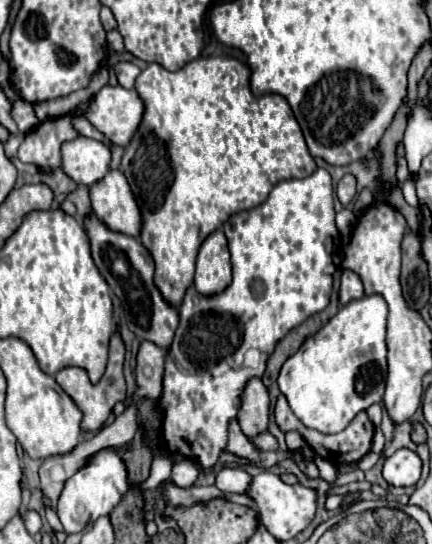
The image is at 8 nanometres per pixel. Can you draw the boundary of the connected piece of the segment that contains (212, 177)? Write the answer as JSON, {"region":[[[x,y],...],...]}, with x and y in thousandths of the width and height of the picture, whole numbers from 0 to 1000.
{"region":[[[509,101],[454,107],[426,125],[394,132],[370,118],[343,118],[315,143],[315,165],[333,184],[333,217],[292,268],[282,316],[329,386],[329,449],[356,474],[356,518],[398,563],[417,563],[431,529],[449,511],[454,467],[472,438],[505,423],[537,393],[606,375],[634,338],[708,327],[731,313],[699,239],[648,173],[602,180],[579,169],[579,125],[546,107]]]}

